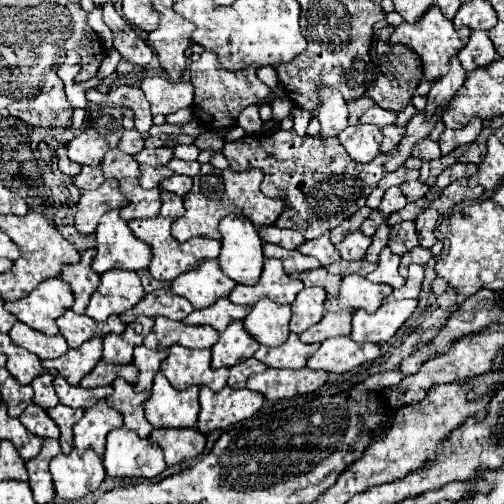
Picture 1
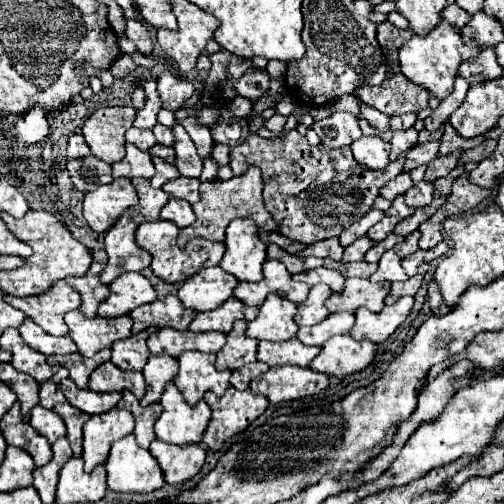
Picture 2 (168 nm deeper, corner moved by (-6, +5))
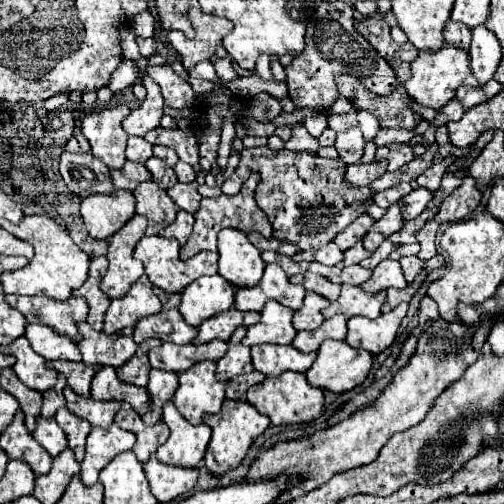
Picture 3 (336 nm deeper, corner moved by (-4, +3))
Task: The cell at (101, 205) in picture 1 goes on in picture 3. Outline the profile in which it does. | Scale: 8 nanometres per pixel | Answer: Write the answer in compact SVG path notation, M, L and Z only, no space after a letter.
M117 189L109 195L89 195L81 201L81 217L91 237L109 239L135 215L131 191Z

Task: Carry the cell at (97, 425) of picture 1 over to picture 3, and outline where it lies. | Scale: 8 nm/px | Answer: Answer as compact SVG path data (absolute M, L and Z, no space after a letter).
M111 423L109 429L93 427L87 437L87 453L81 461L81 481L93 485L99 479L99 471L119 453L131 449L135 435L121 429L117 423Z

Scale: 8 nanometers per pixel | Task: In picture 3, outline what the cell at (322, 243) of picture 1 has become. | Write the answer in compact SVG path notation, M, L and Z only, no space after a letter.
M327 243L321 249L311 249L311 251L301 251L297 253L297 261L319 261L323 265L337 265L343 259L341 249L335 243Z

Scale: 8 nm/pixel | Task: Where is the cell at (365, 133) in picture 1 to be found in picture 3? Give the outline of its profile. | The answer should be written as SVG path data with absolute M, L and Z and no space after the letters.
M373 161L373 163L355 163L349 165L345 171L345 179L351 185L369 185L371 181L375 181L377 177L381 177L387 171L387 161Z

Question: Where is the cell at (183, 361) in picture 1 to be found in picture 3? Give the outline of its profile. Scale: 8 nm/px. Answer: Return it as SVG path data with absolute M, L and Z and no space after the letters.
M199 361L179 373L179 389L173 403L193 425L203 421L205 413L219 413L225 399L225 383L215 377L213 361Z

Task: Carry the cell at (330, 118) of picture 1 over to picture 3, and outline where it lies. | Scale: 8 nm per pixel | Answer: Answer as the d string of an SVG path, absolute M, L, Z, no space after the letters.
M351 127L351 129L347 129L347 131L337 133L335 149L337 149L339 157L341 157L347 165L357 163L357 161L361 159L361 155L363 155L363 145L365 145L363 133L361 133L361 129L357 129L357 127Z

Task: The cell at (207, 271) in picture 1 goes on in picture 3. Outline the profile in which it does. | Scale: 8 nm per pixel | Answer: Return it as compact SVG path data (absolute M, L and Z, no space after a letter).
M219 275L201 277L181 291L179 311L189 325L199 327L207 317L231 309L233 297L235 287L229 281L221 279Z

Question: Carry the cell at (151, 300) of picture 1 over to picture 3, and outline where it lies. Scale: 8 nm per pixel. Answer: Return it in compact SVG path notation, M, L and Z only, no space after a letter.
M175 307L161 311L157 315L141 317L135 325L135 343L141 343L149 337L157 337L161 341L187 345L193 341L195 335L197 335L197 329L187 325Z

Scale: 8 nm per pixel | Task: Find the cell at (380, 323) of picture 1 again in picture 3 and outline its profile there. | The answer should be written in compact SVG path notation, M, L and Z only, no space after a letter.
M407 303L397 305L389 313L381 313L377 319L367 319L367 317L351 317L349 319L349 333L347 333L347 343L351 347L361 347L369 353L381 353L387 349L395 333L407 313Z

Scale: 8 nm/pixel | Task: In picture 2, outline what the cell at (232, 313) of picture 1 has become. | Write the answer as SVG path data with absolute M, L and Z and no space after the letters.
M231 297L227 299L221 307L207 311L207 313L197 313L197 317L193 319L193 323L189 325L191 331L195 333L203 333L203 331L221 331L221 333L229 333L233 329L233 323L239 319L247 319L251 321L253 317L257 317L257 309L249 309L245 307L239 299Z

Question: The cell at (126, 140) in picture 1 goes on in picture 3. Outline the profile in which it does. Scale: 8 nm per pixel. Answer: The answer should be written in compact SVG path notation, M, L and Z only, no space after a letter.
M129 137L129 141L127 141L127 159L145 163L153 155L151 149L153 149L153 145L149 145L143 137Z

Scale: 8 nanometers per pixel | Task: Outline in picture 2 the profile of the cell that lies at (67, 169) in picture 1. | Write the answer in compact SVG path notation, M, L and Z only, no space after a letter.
M75 133L75 135L69 137L69 147L67 147L67 157L69 159L81 157L81 155L89 155L89 153L91 151L89 151L89 147L87 147L87 143L85 143L81 133Z

